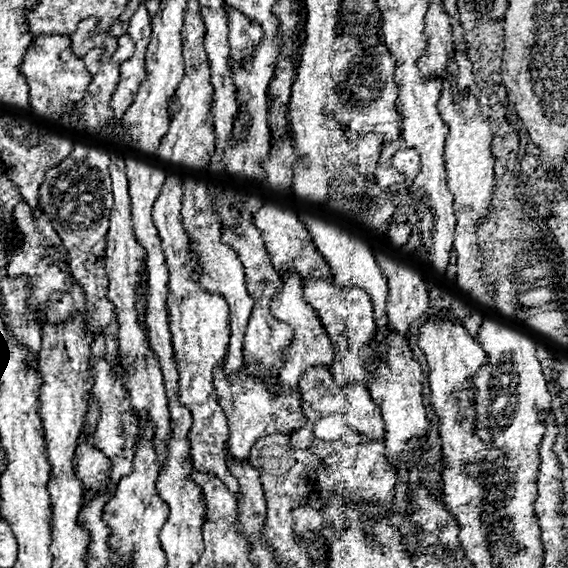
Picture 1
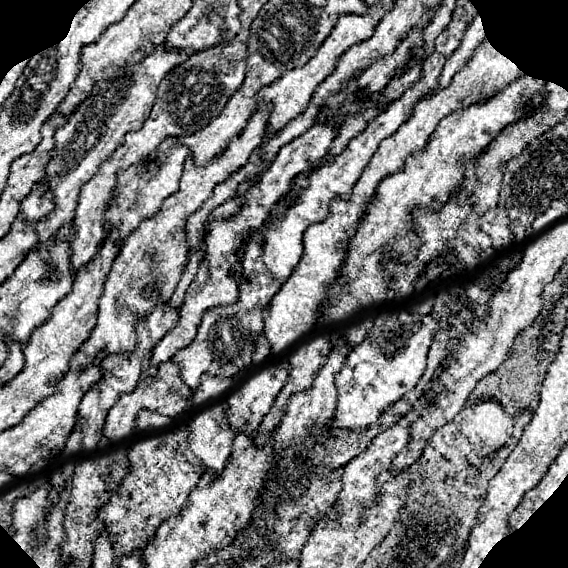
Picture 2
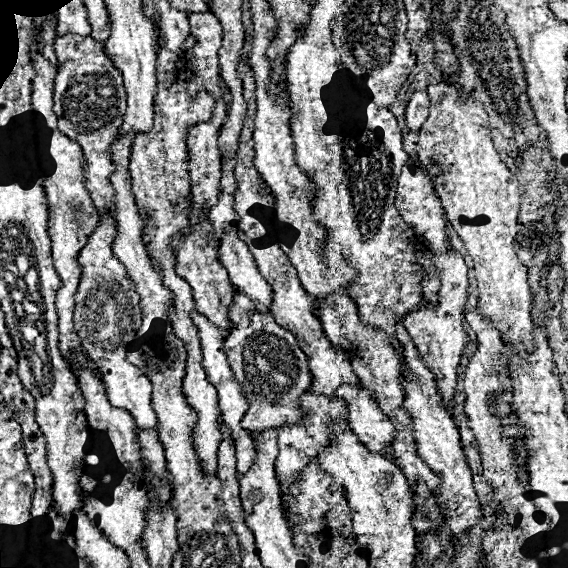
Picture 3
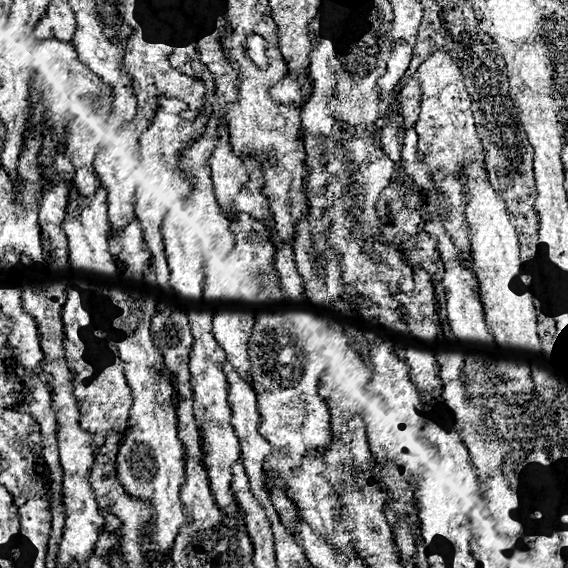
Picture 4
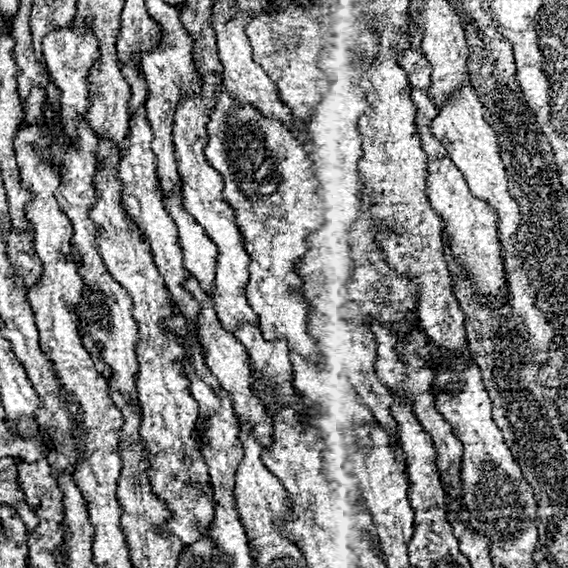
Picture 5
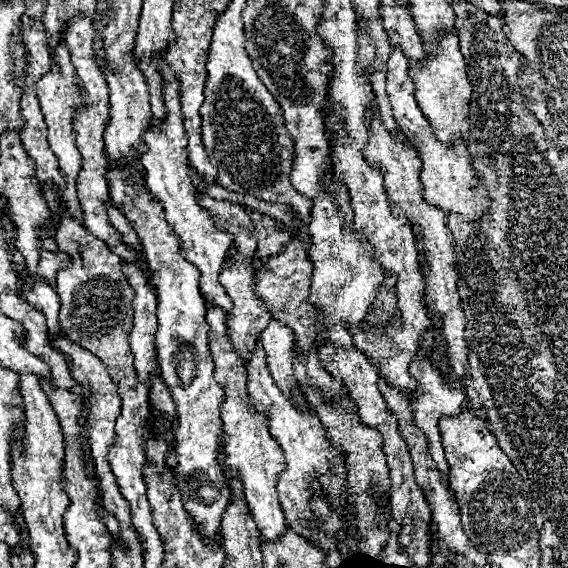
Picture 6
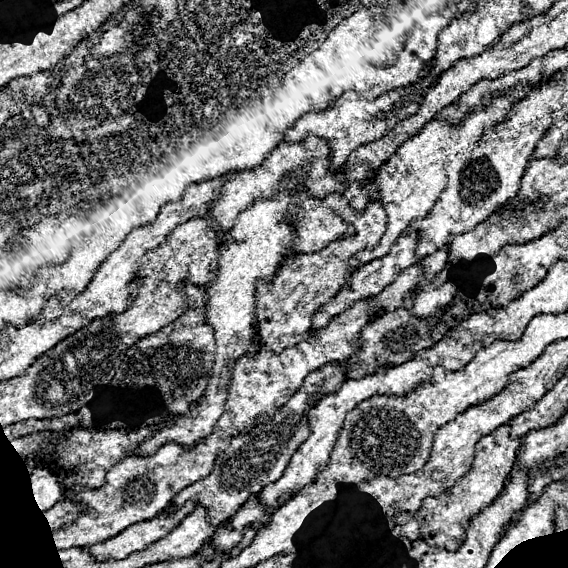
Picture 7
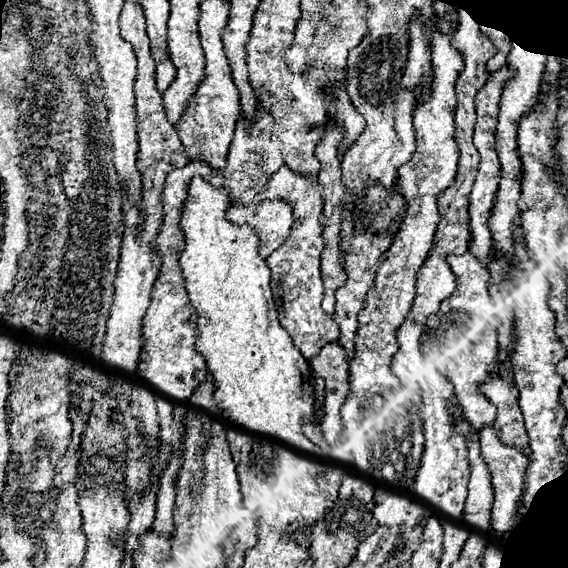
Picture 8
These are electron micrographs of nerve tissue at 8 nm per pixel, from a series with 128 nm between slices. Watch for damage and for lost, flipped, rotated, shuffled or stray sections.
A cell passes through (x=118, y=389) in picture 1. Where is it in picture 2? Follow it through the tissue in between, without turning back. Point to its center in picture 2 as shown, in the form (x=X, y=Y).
(x=14, y=309)

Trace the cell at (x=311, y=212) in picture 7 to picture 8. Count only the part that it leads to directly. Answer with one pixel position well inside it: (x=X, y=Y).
(x=273, y=219)

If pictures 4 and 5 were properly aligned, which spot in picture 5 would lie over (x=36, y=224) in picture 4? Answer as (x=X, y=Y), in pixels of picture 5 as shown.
(x=35, y=204)

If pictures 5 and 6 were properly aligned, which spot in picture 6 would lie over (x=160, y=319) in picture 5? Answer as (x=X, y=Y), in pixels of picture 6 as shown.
(x=160, y=313)

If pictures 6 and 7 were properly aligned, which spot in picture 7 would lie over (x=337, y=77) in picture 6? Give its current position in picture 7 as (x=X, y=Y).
(x=80, y=307)

